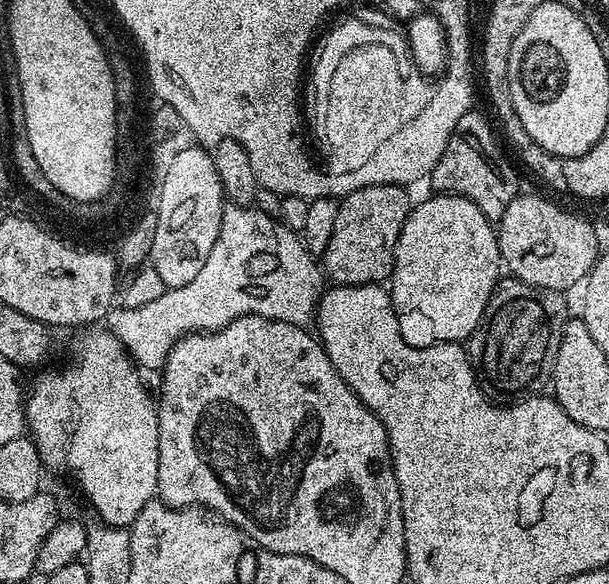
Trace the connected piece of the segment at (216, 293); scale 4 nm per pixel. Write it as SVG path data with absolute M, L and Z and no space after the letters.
M228 202L221 213L221 229L217 233L217 241L213 241L213 249L209 249L209 257L205 257L201 273L197 273L197 277L193 277L189 285L164 289L161 297L145 301L145 305L140 307L112 306L105 320L106 326L119 338L123 348L140 368L162 368L169 349L183 334L219 331L225 324L242 315L260 315L298 327L307 327L312 322L321 294L320 264L303 246L302 238L278 221L276 216L260 211L254 205L239 207Z

